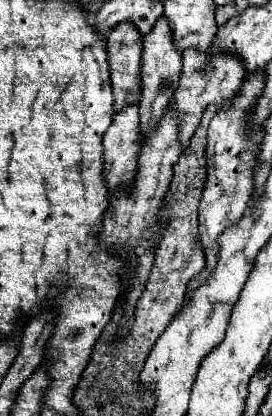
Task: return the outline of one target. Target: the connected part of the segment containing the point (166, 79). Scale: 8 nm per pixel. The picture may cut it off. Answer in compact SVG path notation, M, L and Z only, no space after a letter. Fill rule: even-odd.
M164 16L152 26L152 30L142 38L142 42L144 42L144 46L142 46L140 70L144 72L144 76L142 76L140 128L142 128L142 134L146 134L158 124L166 104L172 98L172 92L176 90L176 84L180 78L180 68L182 68L182 52L176 48L176 44L172 44L172 38L168 36L168 24L164 24Z

